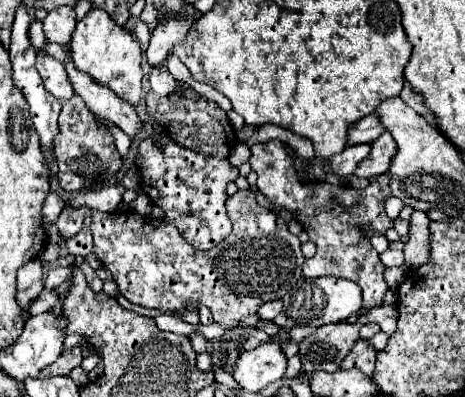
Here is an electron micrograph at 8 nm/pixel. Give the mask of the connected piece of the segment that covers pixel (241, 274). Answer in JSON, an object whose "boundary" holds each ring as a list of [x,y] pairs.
{"boundary":[[[238,189],[232,197],[226,201],[228,217],[232,221],[232,243],[226,251],[196,251],[178,231],[176,225],[170,221],[162,221],[160,225],[154,225],[144,215],[138,215],[132,209],[118,211],[118,213],[102,213],[90,207],[64,207],[56,227],[64,237],[72,237],[84,227],[84,217],[92,217],[92,237],[94,237],[94,255],[100,259],[102,267],[106,267],[112,275],[112,279],[118,283],[120,293],[142,307],[148,309],[160,309],[160,311],[172,311],[178,313],[186,309],[188,305],[206,305],[212,311],[212,317],[218,325],[222,325],[226,331],[238,329],[242,319],[256,315],[258,307],[266,301],[276,301],[284,297],[292,285],[302,277],[302,263],[304,255],[300,251],[300,239],[292,235],[286,227],[286,223],[270,213],[268,209],[260,207],[256,203],[254,193],[250,189]]]}

